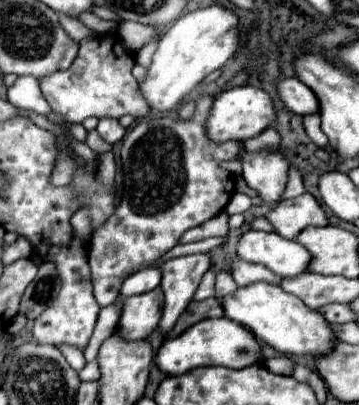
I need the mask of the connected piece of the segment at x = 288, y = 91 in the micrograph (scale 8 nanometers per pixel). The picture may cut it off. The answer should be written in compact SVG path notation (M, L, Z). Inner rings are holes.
M296 77L280 79L278 95L292 113L316 115L320 111L320 103L318 103L318 97L314 95L314 91Z

